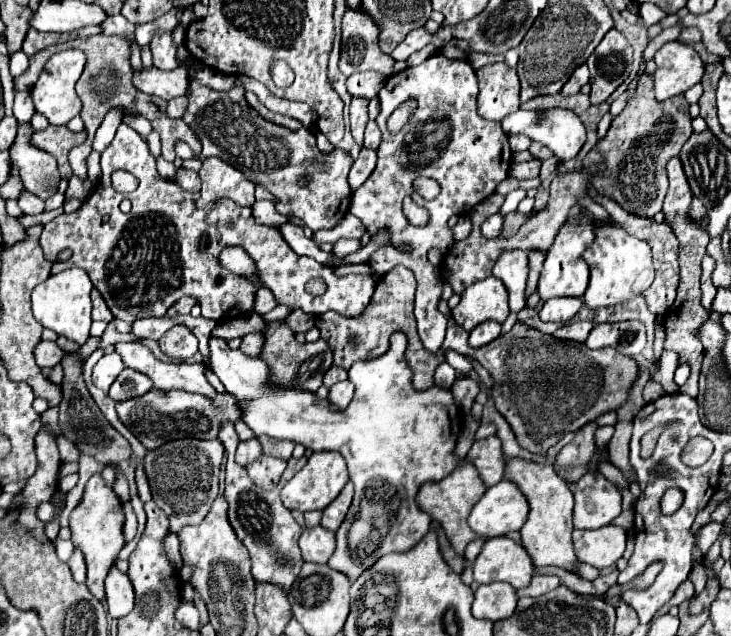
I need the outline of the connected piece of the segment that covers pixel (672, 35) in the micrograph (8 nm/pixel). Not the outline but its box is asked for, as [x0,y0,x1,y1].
[643,25,681,61]

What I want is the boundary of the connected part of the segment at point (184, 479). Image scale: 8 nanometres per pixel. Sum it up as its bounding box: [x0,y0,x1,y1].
[143,437,225,533]

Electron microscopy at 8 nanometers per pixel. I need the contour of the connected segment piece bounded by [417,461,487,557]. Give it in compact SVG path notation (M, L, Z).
M465 461L463 465L459 465L453 473L449 473L445 479L437 481L437 483L425 483L419 493L417 493L417 505L421 511L429 513L431 519L435 519L437 523L441 523L441 527L445 529L453 549L457 551L459 557L465 557L465 547L467 543L471 543L473 539L477 539L479 535L473 533L467 525L467 515L471 511L471 507L481 499L481 495L487 491L487 487L483 485L483 481L479 479L477 469Z

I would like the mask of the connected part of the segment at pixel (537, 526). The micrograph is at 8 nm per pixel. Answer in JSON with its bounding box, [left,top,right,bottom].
[503,457,575,571]

